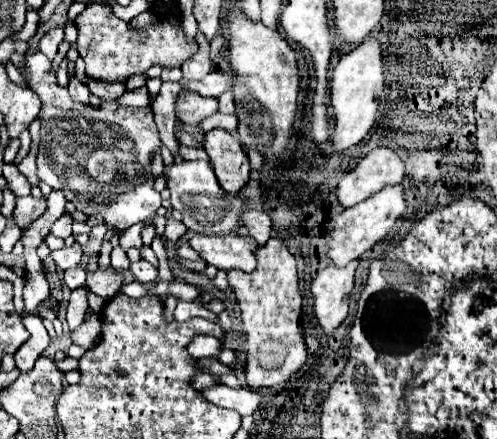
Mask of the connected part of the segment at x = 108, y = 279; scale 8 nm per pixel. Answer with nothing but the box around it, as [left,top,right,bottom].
[87,266,123,300]

